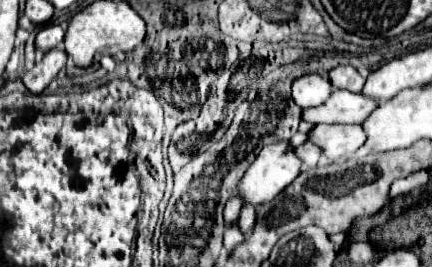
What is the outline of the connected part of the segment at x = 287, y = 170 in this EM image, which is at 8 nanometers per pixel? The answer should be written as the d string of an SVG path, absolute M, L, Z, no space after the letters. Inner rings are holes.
M279 141L263 147L259 157L247 169L241 181L241 195L245 203L259 207L273 201L285 187L289 187L301 173L303 161L295 155L289 141Z

